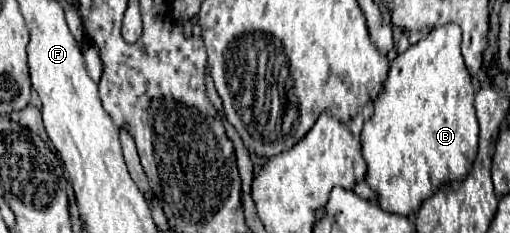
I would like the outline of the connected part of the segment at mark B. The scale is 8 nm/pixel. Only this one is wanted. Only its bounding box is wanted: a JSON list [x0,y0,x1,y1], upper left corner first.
[361,24,479,216]

